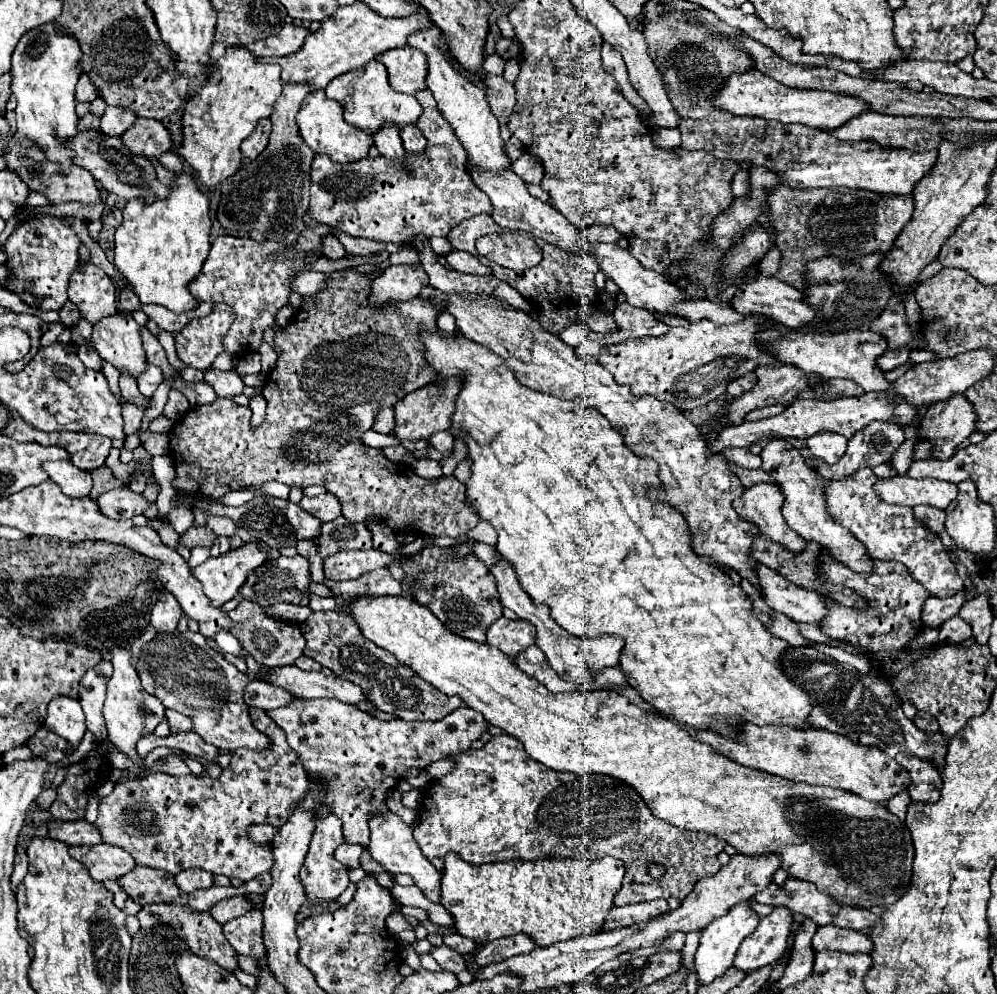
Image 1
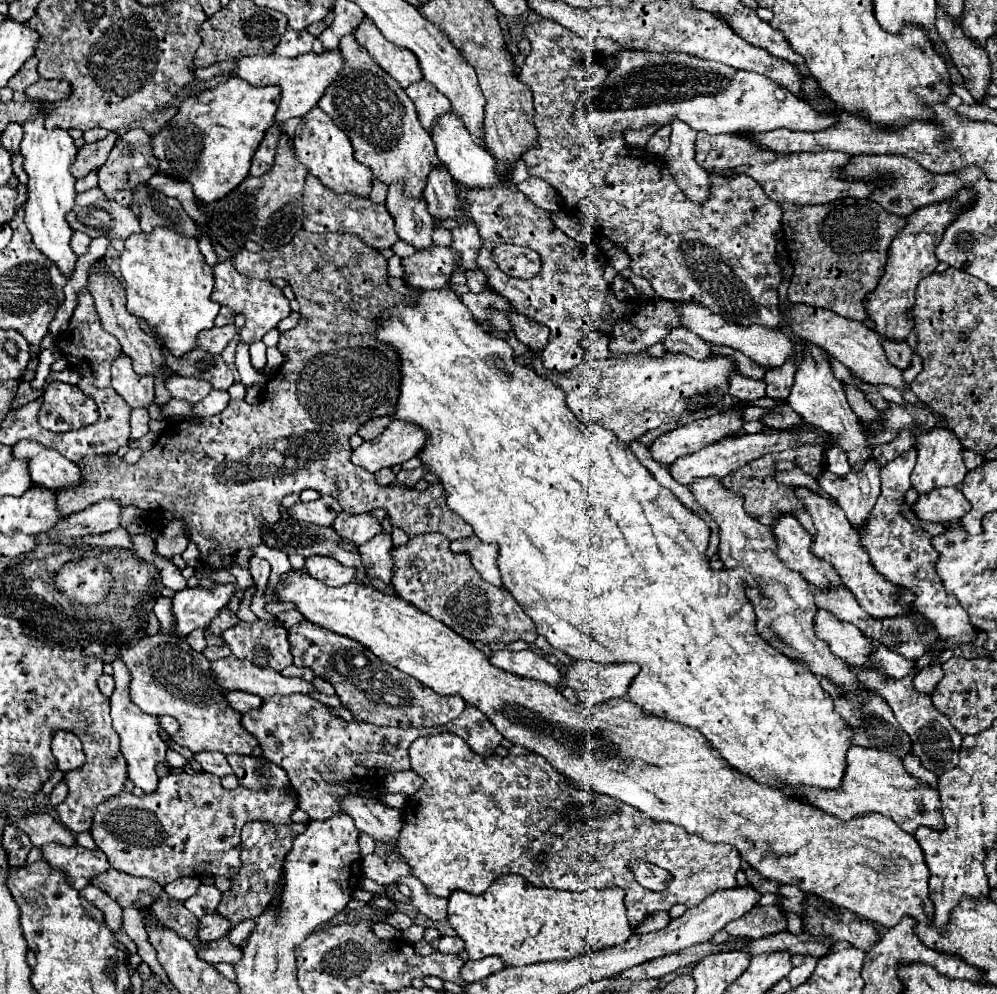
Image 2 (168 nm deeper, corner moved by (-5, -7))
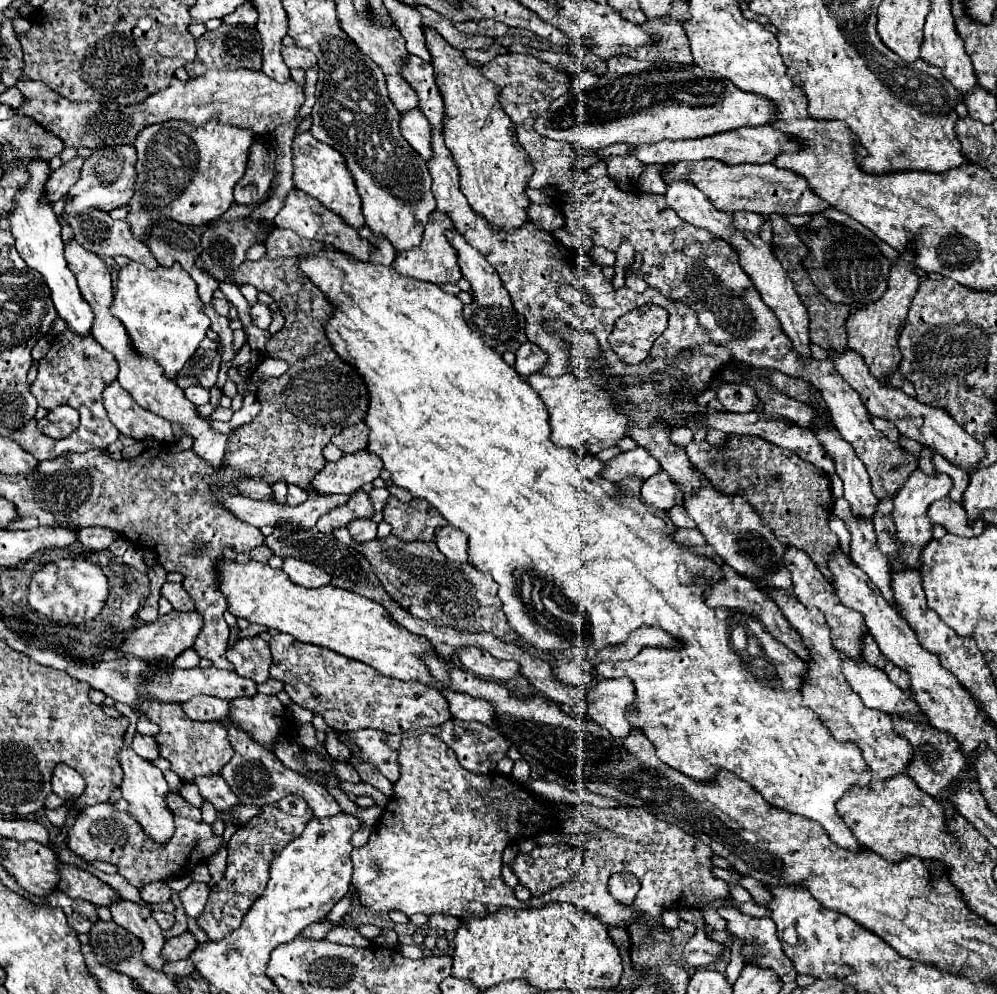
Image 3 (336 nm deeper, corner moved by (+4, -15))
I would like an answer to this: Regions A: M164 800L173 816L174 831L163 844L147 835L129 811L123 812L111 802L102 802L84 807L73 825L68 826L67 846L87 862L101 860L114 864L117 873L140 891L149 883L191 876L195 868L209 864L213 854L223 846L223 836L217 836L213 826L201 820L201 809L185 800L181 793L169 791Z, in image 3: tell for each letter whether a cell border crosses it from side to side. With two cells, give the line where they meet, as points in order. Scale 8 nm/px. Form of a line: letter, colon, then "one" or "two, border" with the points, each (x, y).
A: one

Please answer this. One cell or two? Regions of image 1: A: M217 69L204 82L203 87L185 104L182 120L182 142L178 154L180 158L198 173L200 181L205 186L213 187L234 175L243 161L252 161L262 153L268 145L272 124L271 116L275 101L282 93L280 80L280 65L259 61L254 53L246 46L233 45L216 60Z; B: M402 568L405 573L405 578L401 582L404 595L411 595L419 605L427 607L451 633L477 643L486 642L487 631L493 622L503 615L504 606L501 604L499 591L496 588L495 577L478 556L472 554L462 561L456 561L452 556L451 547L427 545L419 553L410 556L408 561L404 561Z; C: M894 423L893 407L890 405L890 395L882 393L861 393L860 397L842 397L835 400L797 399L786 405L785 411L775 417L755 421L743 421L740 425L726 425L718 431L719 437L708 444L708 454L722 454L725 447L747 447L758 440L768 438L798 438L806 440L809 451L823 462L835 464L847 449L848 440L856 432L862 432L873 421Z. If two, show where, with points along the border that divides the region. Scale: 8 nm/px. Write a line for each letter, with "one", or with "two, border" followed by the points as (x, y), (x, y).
A: two, border (267, 118), (263, 117), (254, 127), (254, 131), (239, 146), (241, 156), (245, 160)
B: one
C: two, border (848, 439), (838, 432), (820, 431), (811, 435), (806, 440)

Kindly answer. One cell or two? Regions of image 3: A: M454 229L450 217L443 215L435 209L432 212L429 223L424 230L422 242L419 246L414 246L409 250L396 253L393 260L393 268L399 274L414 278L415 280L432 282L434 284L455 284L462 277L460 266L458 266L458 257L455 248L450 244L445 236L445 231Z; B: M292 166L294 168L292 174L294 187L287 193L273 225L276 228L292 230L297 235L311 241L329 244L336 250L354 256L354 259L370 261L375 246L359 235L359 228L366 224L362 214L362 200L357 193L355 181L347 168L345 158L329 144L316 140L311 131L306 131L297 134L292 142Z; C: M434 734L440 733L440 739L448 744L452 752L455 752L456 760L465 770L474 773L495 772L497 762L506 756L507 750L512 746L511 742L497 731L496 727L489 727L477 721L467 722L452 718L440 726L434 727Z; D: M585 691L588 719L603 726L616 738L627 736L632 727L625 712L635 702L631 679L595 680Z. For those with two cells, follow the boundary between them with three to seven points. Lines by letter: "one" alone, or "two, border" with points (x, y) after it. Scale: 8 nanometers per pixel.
A: one
B: two, border (294, 187), (312, 195), (358, 229)
C: one
D: one

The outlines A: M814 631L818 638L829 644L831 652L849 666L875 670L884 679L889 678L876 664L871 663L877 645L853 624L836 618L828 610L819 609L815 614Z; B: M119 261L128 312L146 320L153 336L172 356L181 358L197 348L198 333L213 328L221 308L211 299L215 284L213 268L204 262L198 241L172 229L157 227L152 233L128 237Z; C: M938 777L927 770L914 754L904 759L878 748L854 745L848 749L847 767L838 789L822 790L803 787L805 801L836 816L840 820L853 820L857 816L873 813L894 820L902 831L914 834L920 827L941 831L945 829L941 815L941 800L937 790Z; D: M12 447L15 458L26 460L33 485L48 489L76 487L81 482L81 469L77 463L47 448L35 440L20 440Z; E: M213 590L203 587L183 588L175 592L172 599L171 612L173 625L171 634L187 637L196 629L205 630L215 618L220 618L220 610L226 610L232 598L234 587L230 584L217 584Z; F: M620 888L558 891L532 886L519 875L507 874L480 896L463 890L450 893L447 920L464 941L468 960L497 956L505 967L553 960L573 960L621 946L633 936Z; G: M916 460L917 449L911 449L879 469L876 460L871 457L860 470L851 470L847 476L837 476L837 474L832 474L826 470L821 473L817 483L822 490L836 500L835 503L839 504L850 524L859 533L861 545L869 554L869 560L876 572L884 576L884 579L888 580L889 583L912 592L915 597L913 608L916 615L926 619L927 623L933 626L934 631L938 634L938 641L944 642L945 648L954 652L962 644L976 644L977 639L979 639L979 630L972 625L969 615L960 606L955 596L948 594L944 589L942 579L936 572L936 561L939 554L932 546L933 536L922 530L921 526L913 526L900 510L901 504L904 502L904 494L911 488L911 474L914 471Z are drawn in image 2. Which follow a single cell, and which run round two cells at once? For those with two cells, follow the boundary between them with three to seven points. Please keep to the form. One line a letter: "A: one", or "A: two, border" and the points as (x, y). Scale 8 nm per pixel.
A: one
B: one
C: two, border (903, 759), (903, 766), (908, 771), (917, 779), (921, 779), (936, 789)
D: one
E: one
F: one
G: two, border (881, 469), (879, 472), (880, 491), (860, 533)

